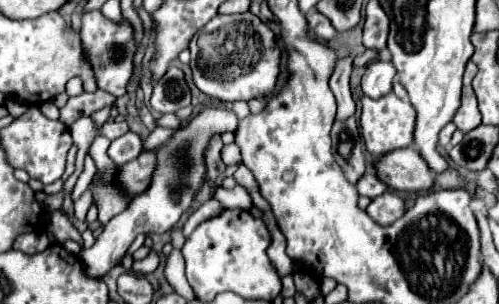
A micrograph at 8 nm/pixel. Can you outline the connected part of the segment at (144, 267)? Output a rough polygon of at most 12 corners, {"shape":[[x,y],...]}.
{"shape":[[156,251],[142,261],[134,261],[132,271],[148,275],[158,267]]}

